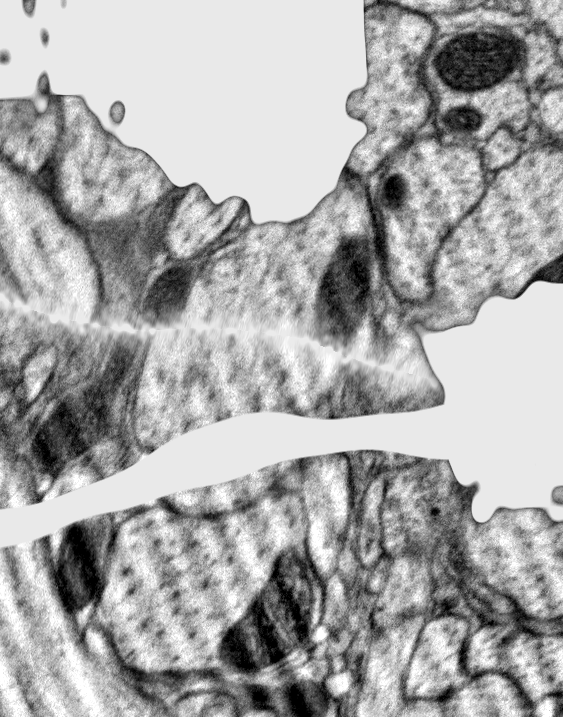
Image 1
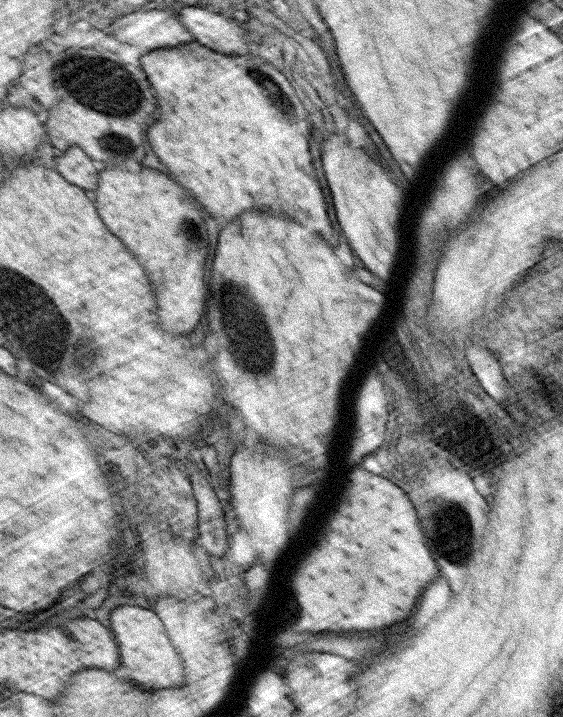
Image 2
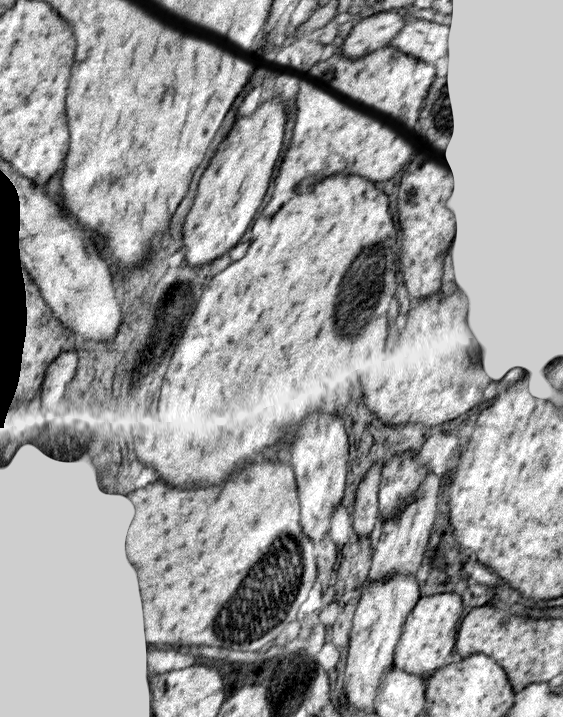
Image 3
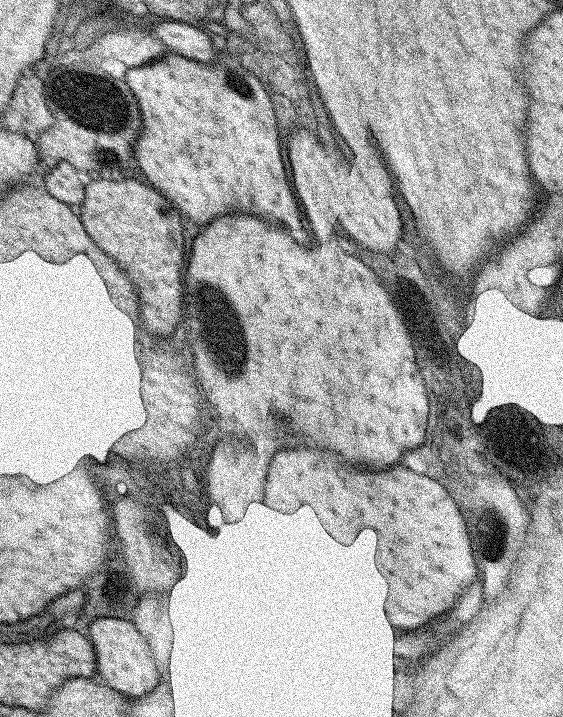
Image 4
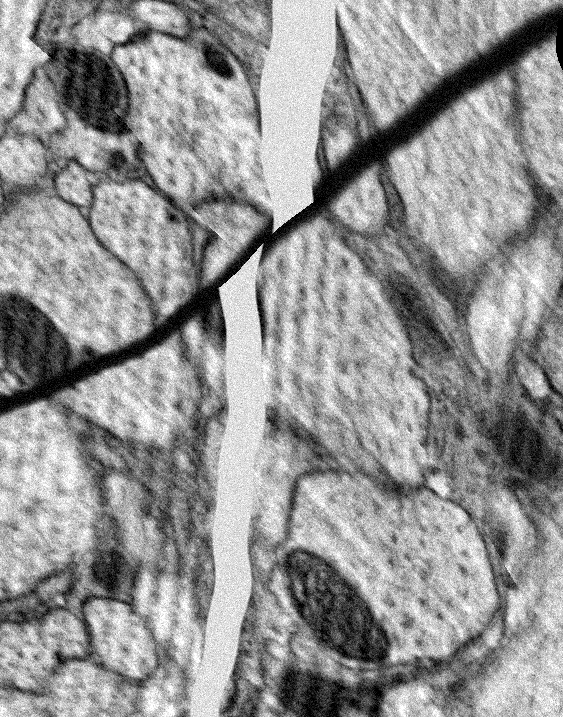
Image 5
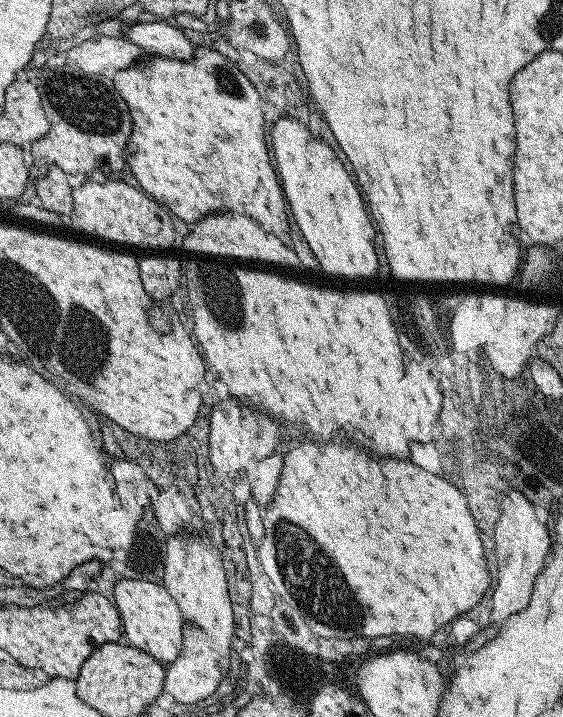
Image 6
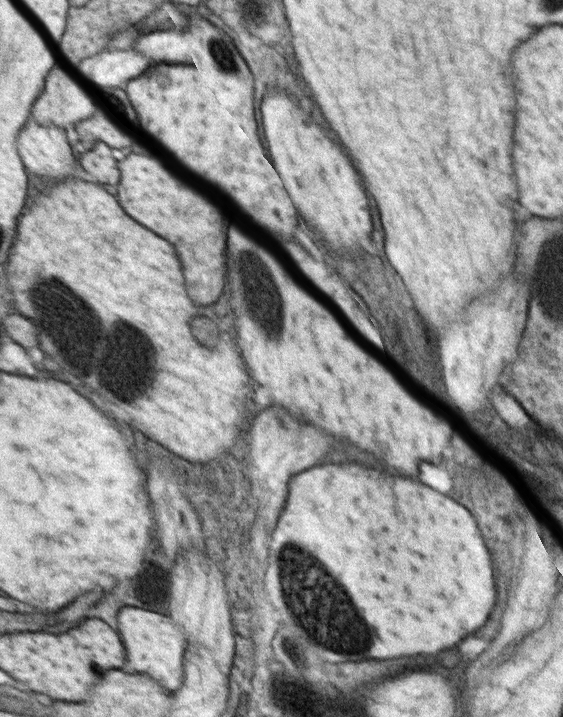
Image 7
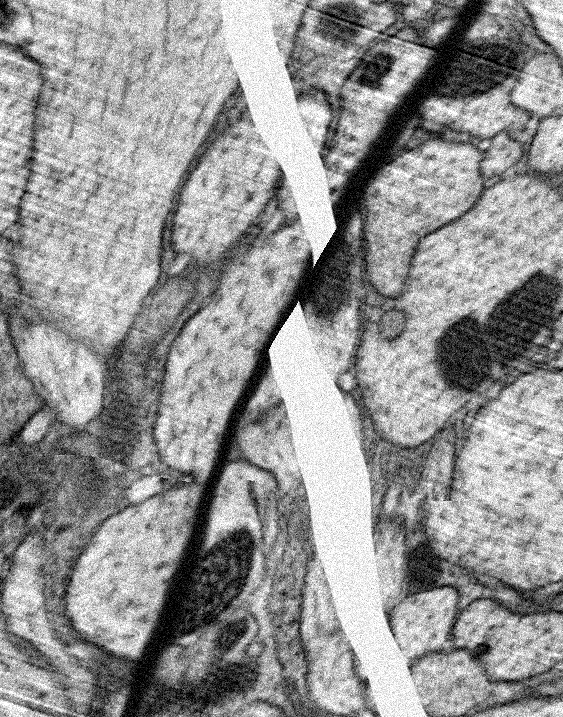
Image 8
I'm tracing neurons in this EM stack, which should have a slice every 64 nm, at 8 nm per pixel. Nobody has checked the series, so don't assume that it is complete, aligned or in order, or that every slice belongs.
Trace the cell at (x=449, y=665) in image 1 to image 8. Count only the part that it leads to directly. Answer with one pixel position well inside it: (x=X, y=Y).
(x=417, y=624)

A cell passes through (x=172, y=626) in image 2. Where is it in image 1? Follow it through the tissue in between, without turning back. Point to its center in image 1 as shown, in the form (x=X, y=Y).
(x=380, y=696)

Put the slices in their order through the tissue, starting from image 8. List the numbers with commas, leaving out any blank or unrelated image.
8, 7, 6, 5, 4, 3, 2, 1

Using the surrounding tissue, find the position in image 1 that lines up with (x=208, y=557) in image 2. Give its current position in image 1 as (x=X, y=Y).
(x=373, y=568)

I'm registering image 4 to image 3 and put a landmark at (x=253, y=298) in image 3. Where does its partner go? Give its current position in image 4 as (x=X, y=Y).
(x=331, y=292)

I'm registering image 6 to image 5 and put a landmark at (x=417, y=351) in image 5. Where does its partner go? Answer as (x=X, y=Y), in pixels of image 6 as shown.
(x=404, y=360)

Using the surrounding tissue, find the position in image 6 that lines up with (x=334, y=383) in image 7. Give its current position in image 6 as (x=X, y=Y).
(x=296, y=369)

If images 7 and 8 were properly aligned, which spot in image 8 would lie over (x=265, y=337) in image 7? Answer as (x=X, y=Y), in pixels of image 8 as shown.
(x=334, y=324)

